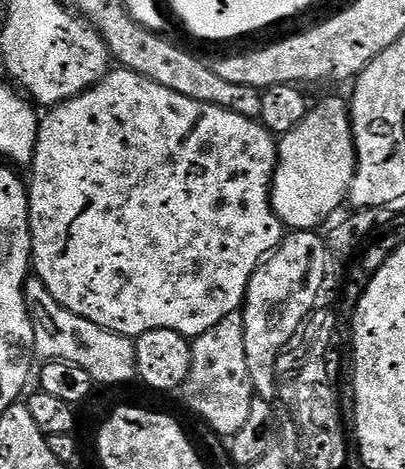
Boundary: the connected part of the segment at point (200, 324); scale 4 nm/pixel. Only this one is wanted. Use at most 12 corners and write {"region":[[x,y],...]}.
{"region":[[121,67],[39,121],[31,267],[129,338],[241,311],[259,119]]}

